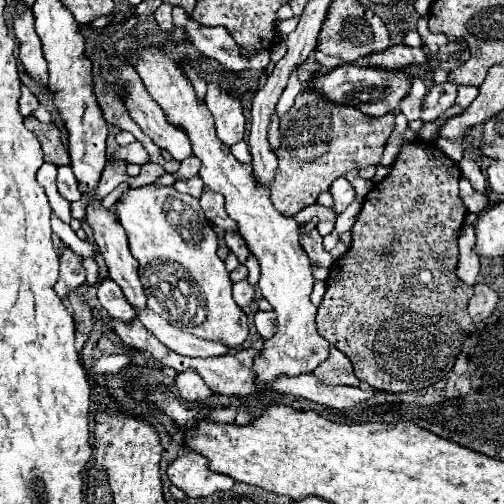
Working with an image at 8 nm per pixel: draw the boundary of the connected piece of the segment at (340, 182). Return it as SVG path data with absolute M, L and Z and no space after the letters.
M340 176L338 180L334 180L334 184L330 186L330 192L332 192L334 200L336 200L336 204L334 204L336 214L340 214L342 210L346 210L354 202L354 198L356 198L354 186L344 176Z

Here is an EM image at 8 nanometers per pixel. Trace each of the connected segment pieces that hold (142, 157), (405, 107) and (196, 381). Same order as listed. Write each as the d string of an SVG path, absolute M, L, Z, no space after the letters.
M134 142L134 144L130 144L130 146L120 146L120 148L114 152L114 158L126 160L126 162L132 162L132 164L146 164L146 162L150 160L146 148L144 148L140 142Z
M414 78L412 80L412 90L408 92L408 98L404 98L404 102L400 102L400 112L408 118L408 122L420 118L422 100L426 98L426 94L428 94L426 84L420 78Z
M186 370L176 376L176 390L178 390L178 396L188 404L198 404L212 396L204 380L194 370Z

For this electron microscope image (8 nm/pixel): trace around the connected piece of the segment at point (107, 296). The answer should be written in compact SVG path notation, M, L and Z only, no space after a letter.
M106 278L100 282L100 288L98 288L98 300L102 304L102 308L108 312L110 318L116 318L120 322L134 322L136 320L136 312L134 308L128 304L128 300L124 298L120 286Z

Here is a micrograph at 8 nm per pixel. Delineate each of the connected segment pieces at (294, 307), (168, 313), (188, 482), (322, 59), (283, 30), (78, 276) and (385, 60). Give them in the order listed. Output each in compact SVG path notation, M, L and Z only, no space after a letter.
M144 48L140 50L140 54L130 54L130 62L134 64L136 72L140 74L148 94L158 102L158 106L166 112L168 122L180 126L186 130L192 150L194 154L202 160L200 166L200 178L204 182L204 186L208 190L220 192L226 198L226 212L232 220L238 222L240 226L240 234L246 240L250 252L258 258L260 266L262 266L262 276L260 276L260 290L262 296L272 304L274 312L276 312L276 320L278 320L278 332L264 340L262 350L258 352L258 356L254 358L254 384L260 386L260 390L256 390L250 396L244 396L244 404L230 404L230 406L222 406L222 408L212 408L208 414L208 422L222 422L222 424L236 424L236 426L246 426L248 422L252 422L256 418L256 406L262 406L270 400L278 400L284 398L284 394L280 394L278 390L270 390L268 386L272 382L276 382L280 376L296 376L296 374L312 374L316 370L316 366L320 366L324 360L328 360L330 356L330 342L326 342L318 332L316 332L316 324L314 324L314 316L316 316L316 306L310 302L310 294L312 294L312 286L314 286L314 276L312 276L312 268L310 268L310 260L304 252L304 248L300 246L300 232L298 232L298 224L294 218L286 218L280 212L276 212L276 208L270 202L270 192L266 188L260 188L254 178L252 178L252 166L250 164L242 164L238 162L232 154L230 148L224 146L218 138L216 138L216 128L212 122L212 114L210 110L196 98L194 88L190 84L190 80L184 76L184 72L180 68L176 68L174 60L168 58L162 50L158 48Z
M153 184L129 187L118 202L118 222L128 234L132 256L140 264L138 274L150 310L198 338L224 342L228 348L244 344L250 332L248 318L232 298L230 274L216 256L216 232L204 218L198 198L181 194L173 185L161 189Z
M198 452L180 454L168 466L168 478L190 498L210 496L214 492L226 492L232 490L232 486L236 484L236 480L232 480L230 476L212 472L208 468L208 460Z
M316 50L314 54L317 61L319 61L319 63L327 69L336 68L345 64L345 62L340 58L327 56L318 50Z
M292 16L292 18L288 18L288 20L276 20L276 22L274 22L274 30L276 30L280 36L288 36L288 34L296 28L296 22L298 22L296 16Z
M64 248L62 256L60 256L60 278L54 286L58 298L66 300L68 294L84 280L86 280L86 270L82 266L82 258L78 254L74 254L72 250Z
M394 44L386 50L372 52L366 56L370 64L376 64L380 68L402 68L408 64L420 64L424 60L422 48L412 48L406 44Z

